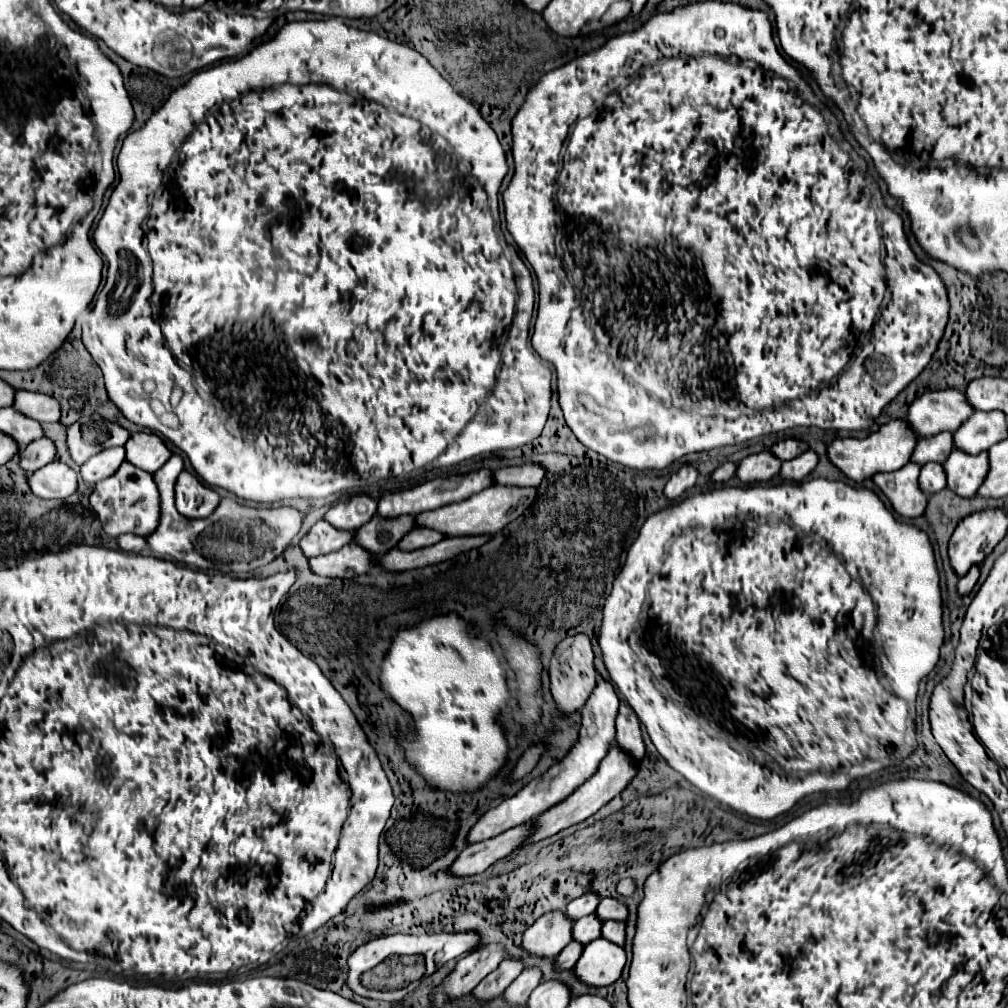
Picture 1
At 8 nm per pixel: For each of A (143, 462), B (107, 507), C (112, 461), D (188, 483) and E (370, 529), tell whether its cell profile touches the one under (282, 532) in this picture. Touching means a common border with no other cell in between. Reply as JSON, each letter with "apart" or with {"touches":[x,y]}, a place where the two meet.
{"A":{"touches":[163,465]},"B":{"touches":[159,506]},"C":"apart","D":{"touches":[179,511]},"E":"apart"}

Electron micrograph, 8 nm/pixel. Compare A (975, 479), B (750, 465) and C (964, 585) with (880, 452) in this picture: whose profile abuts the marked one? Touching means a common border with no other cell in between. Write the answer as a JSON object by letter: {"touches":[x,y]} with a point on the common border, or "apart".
{"A":"apart","B":"apart","C":"apart"}

